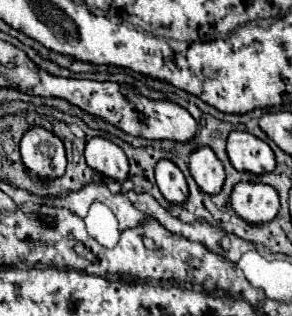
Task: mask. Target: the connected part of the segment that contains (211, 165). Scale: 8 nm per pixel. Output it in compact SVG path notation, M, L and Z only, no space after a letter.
M202 147L202 149L194 151L190 155L188 167L190 167L190 173L192 173L194 181L198 183L198 187L202 191L206 191L208 195L214 195L214 191L222 189L224 167L210 147Z

